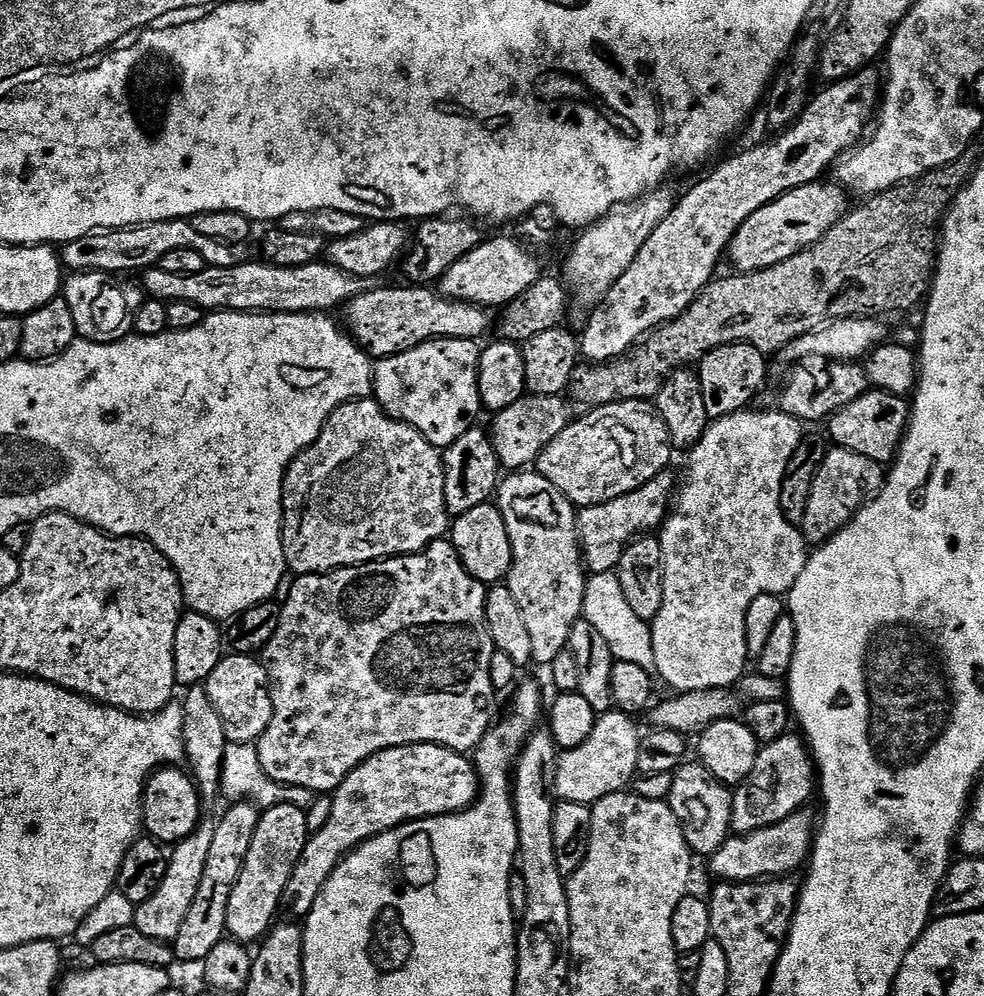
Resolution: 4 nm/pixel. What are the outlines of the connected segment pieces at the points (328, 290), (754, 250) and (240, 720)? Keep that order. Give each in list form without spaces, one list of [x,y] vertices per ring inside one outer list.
[[[249,262],[242,266],[230,266],[229,268],[213,268],[206,266],[198,274],[169,274],[159,266],[149,268],[143,273],[144,284],[142,288],[151,299],[171,302],[190,302],[194,306],[203,308],[209,313],[214,312],[315,312],[328,314],[358,294],[367,292],[369,281],[358,278],[354,274],[346,274],[346,270],[338,270],[338,266],[327,262],[317,262],[306,266],[274,266],[263,262]]]
[[[824,183],[798,186],[782,194],[782,198],[762,206],[762,210],[754,210],[728,245],[726,256],[732,259],[736,267],[733,269],[737,273],[761,272],[770,266],[778,266],[778,262],[786,262],[786,258],[794,258],[794,254],[818,243],[843,216],[847,216],[850,211],[849,193],[839,183]]]
[[[225,655],[218,666],[214,666],[214,674],[210,674],[206,687],[214,710],[218,710],[218,718],[222,718],[222,730],[226,730],[229,744],[256,744],[274,714],[270,682],[263,663],[255,655]]]

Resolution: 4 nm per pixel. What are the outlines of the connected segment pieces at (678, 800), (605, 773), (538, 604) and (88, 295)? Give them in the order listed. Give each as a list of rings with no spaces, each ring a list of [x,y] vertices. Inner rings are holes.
[[[685,762],[672,773],[673,785],[667,796],[670,810],[674,810],[674,818],[682,826],[682,834],[686,834],[686,842],[697,857],[711,857],[728,841],[732,827],[732,793],[733,789],[724,784],[706,766],[699,762]]]
[[[610,711],[597,719],[594,730],[586,742],[577,748],[559,753],[556,762],[555,795],[566,802],[589,806],[615,792],[623,792],[637,779],[638,750],[642,732],[636,729],[637,721],[625,712]]]
[[[516,470],[505,475],[498,488],[498,507],[506,522],[512,547],[512,568],[508,571],[506,583],[510,594],[514,594],[518,601],[518,610],[522,610],[522,618],[526,621],[532,647],[532,664],[551,666],[554,658],[558,658],[558,654],[567,649],[574,622],[584,615],[584,595],[588,581],[580,550],[578,512],[550,481],[542,478],[535,470]]]
[[[77,272],[69,275],[62,284],[62,298],[74,314],[74,326],[81,340],[113,344],[128,339],[132,323],[142,303],[142,292],[131,284],[131,279],[121,278],[111,272]]]

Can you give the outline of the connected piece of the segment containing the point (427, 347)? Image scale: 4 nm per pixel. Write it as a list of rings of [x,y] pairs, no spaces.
[[[431,340],[402,354],[377,359],[372,396],[387,416],[418,430],[435,448],[449,448],[474,427],[482,413],[478,390],[481,351],[474,340]]]

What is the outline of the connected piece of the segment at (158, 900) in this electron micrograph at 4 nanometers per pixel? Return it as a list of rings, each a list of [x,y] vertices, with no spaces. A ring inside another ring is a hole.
[[[201,822],[185,840],[181,840],[171,849],[162,886],[154,890],[154,898],[146,898],[146,902],[139,904],[136,909],[134,926],[142,930],[146,938],[165,942],[174,942],[178,938],[178,930],[182,930],[182,922],[186,922],[190,906],[194,906],[194,897],[197,896],[198,886],[202,882],[202,870],[206,870],[206,858],[210,854],[215,829],[215,823]]]

